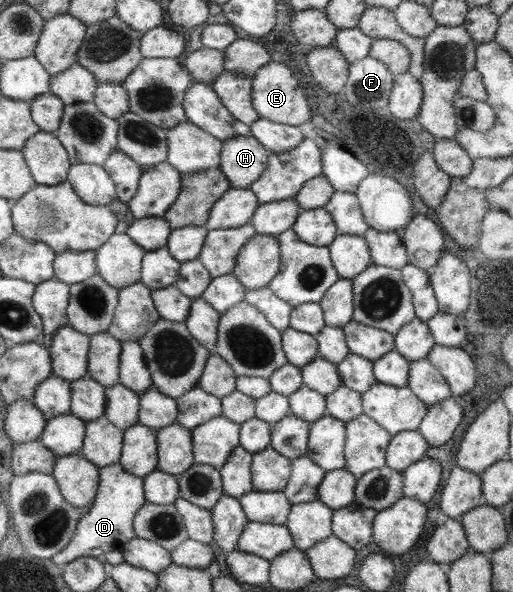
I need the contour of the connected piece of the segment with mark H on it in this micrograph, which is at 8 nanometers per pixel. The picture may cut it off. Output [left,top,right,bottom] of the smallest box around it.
[220,136,270,188]

